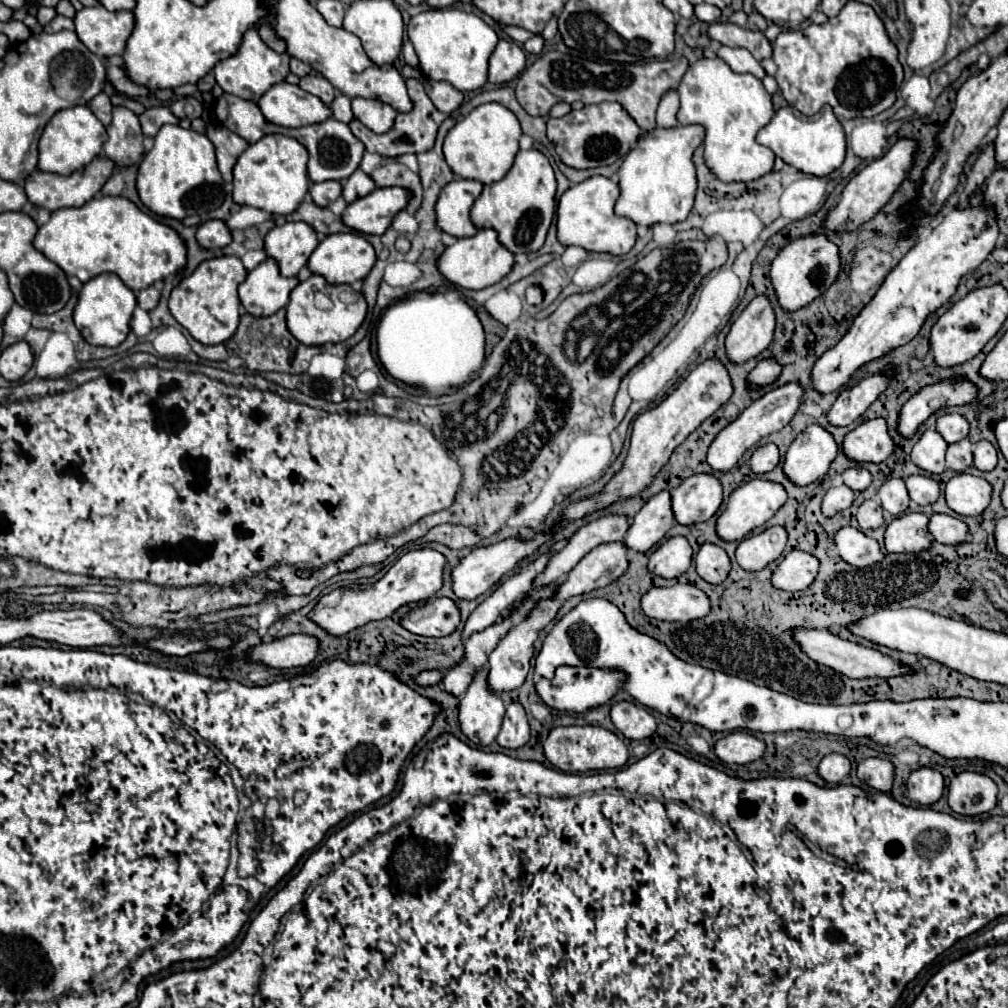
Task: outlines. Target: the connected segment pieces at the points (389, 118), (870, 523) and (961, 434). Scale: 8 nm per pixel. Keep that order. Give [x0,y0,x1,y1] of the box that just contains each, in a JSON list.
[[351,98,397,134],[857,500,883,530],[937,414,969,442]]

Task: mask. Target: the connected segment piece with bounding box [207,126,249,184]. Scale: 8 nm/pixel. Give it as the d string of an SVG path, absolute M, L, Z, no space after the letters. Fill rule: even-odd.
M209 126L207 128L207 136L215 144L215 150L217 150L219 172L223 174L225 184L231 184L231 180L233 180L233 166L235 166L239 154L249 144L241 136L237 136L235 132L229 132L229 130L221 128L221 126Z

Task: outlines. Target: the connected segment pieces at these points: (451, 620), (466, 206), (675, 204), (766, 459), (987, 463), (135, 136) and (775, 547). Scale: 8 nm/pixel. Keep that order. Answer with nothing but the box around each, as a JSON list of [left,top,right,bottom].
[[401,598,459,636],[435,178,483,238],[615,124,705,226],[749,444,779,474],[973,440,997,472],[103,106,143,166],[737,526,787,570]]

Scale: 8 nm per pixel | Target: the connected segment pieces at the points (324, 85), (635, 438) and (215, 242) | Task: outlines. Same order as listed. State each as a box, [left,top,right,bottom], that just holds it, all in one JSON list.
[[299,74,335,104],[563,358,733,522],[197,220,233,248]]

